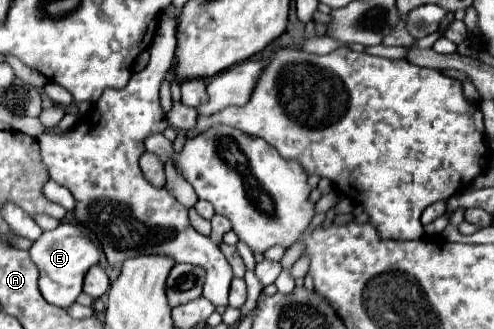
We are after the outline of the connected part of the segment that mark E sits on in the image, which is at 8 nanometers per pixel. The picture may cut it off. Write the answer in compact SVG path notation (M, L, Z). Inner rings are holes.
M62 222L56 230L44 232L32 244L30 256L32 256L34 264L40 270L38 286L40 286L40 292L44 296L44 300L48 304L54 304L54 306L60 306L60 308L68 308L68 306L72 306L76 302L78 294L82 292L82 284L84 284L84 276L86 276L88 268L98 264L100 250L90 240L90 236L86 234L86 230L80 224Z

